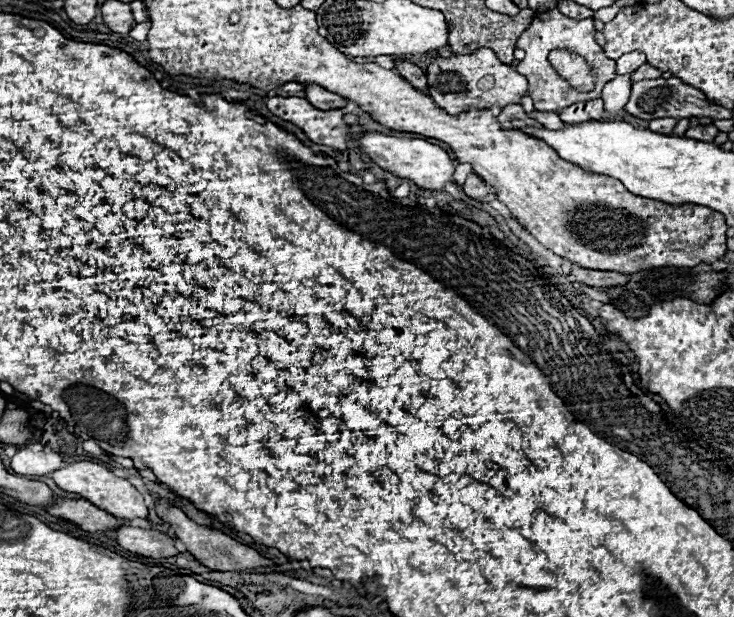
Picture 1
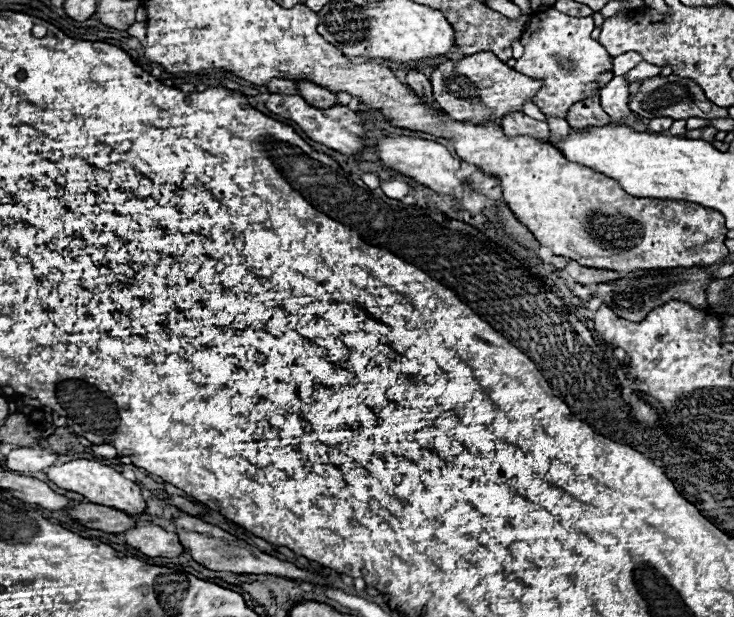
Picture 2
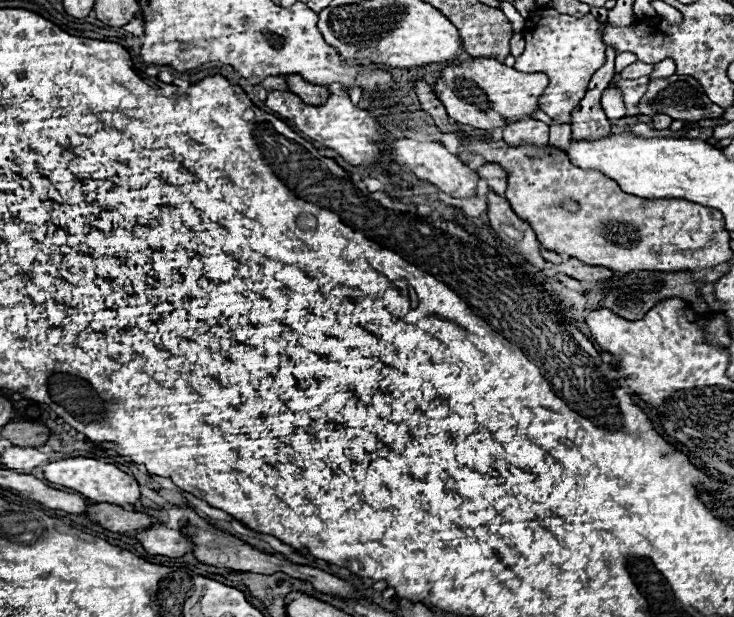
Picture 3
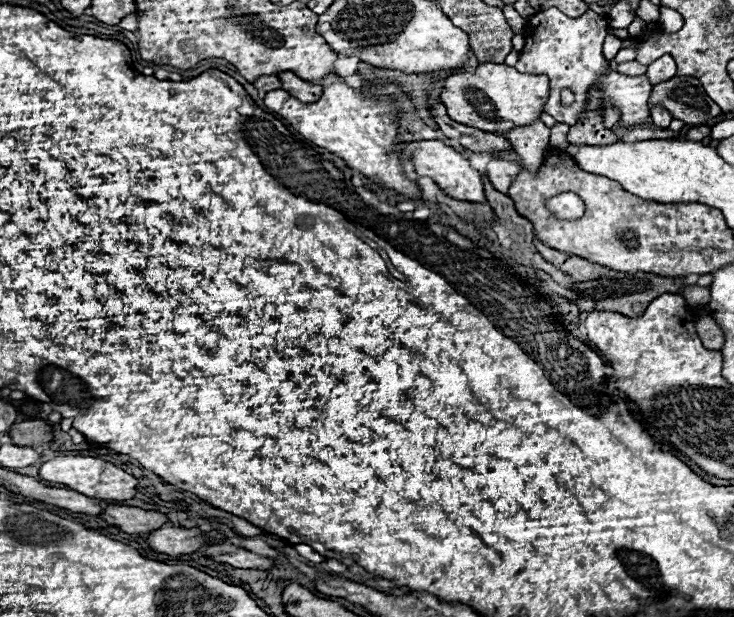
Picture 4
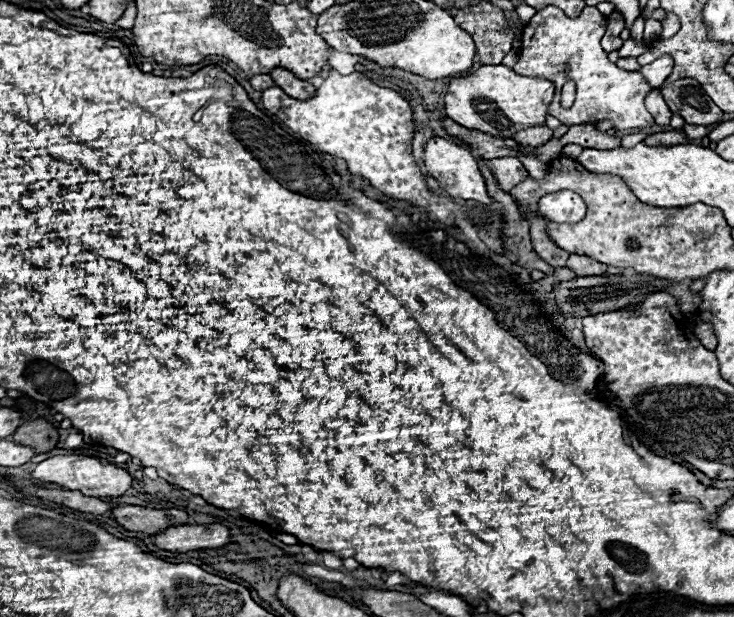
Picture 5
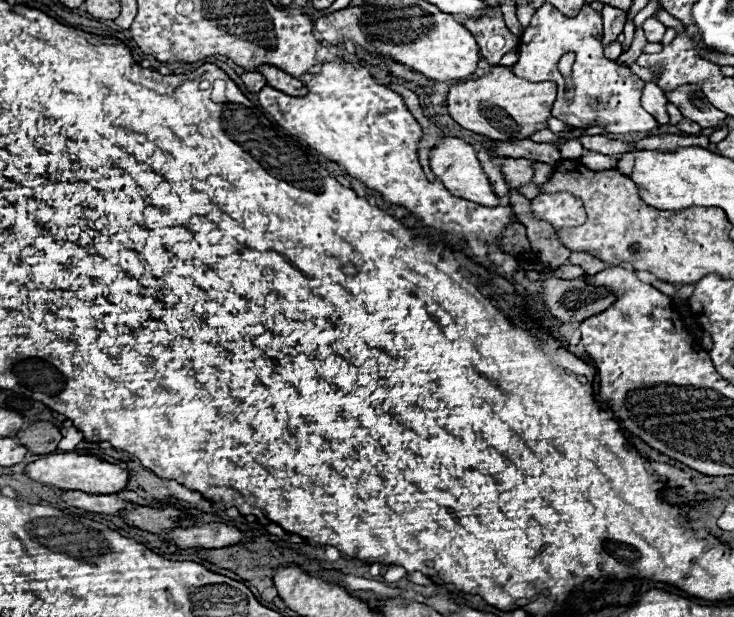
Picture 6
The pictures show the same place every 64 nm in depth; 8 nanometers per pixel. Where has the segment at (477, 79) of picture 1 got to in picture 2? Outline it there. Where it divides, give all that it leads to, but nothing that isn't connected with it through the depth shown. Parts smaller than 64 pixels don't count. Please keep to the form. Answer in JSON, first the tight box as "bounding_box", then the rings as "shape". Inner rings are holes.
{"bounding_box":[430,52,542,124],"shape":[[[478,52],[474,56],[466,56],[460,62],[444,62],[434,68],[430,82],[434,86],[434,98],[440,108],[458,122],[472,124],[500,124],[508,112],[522,110],[524,102],[534,98],[534,92],[542,88],[542,80],[534,80],[516,72],[514,68],[500,62],[492,52]]]}

